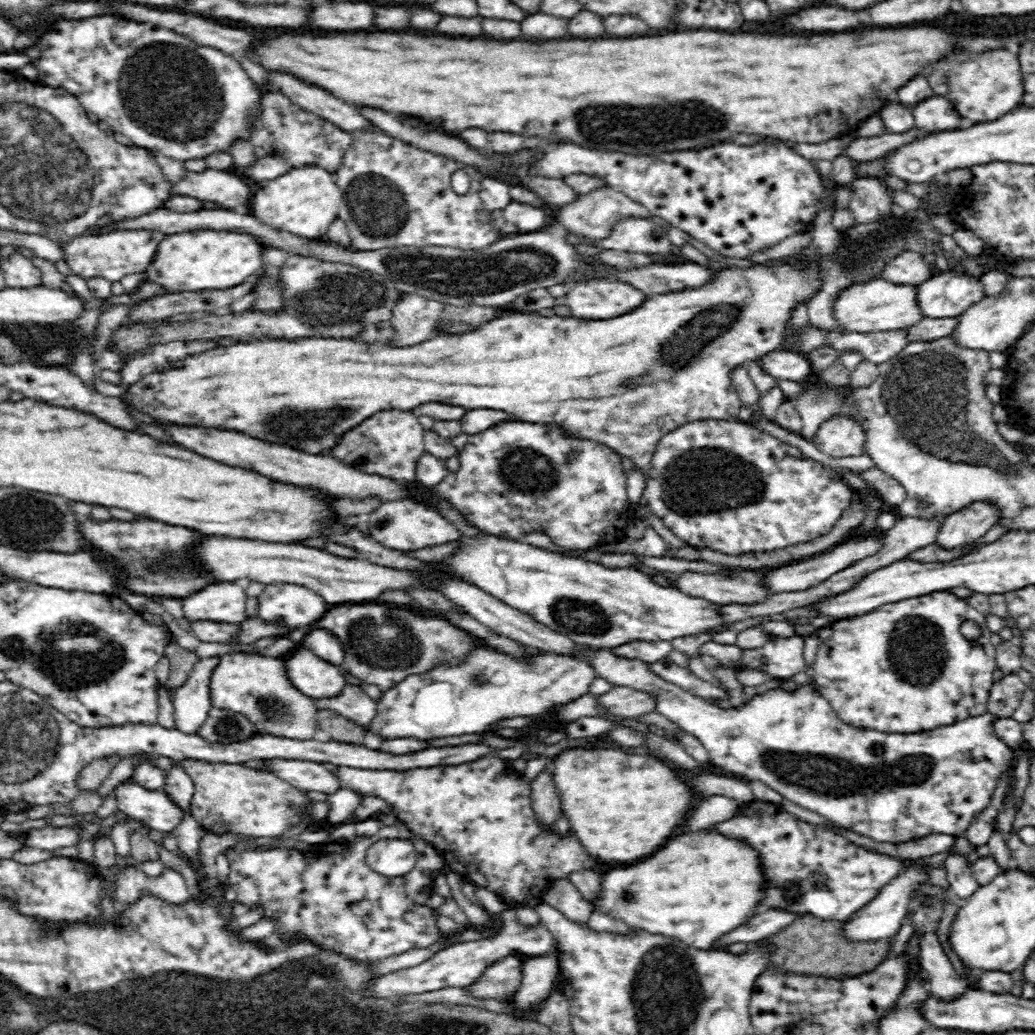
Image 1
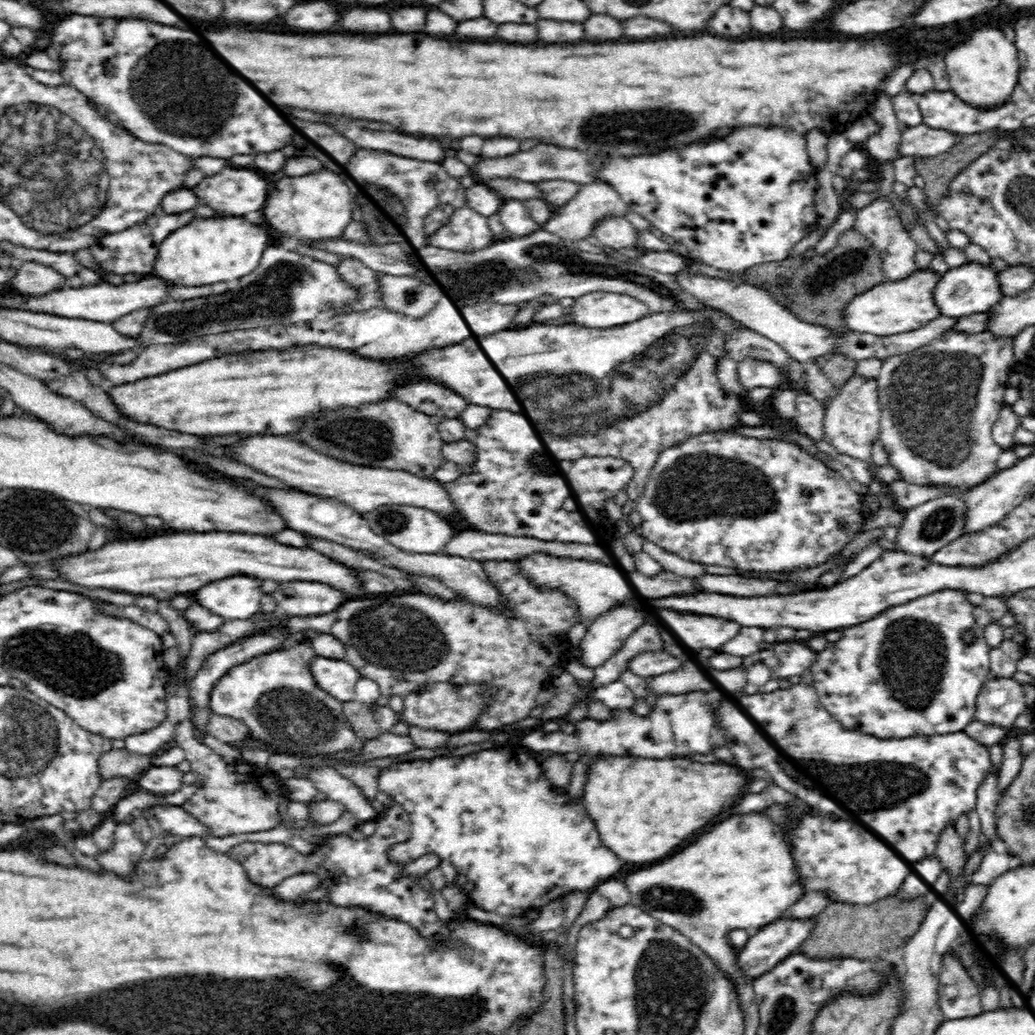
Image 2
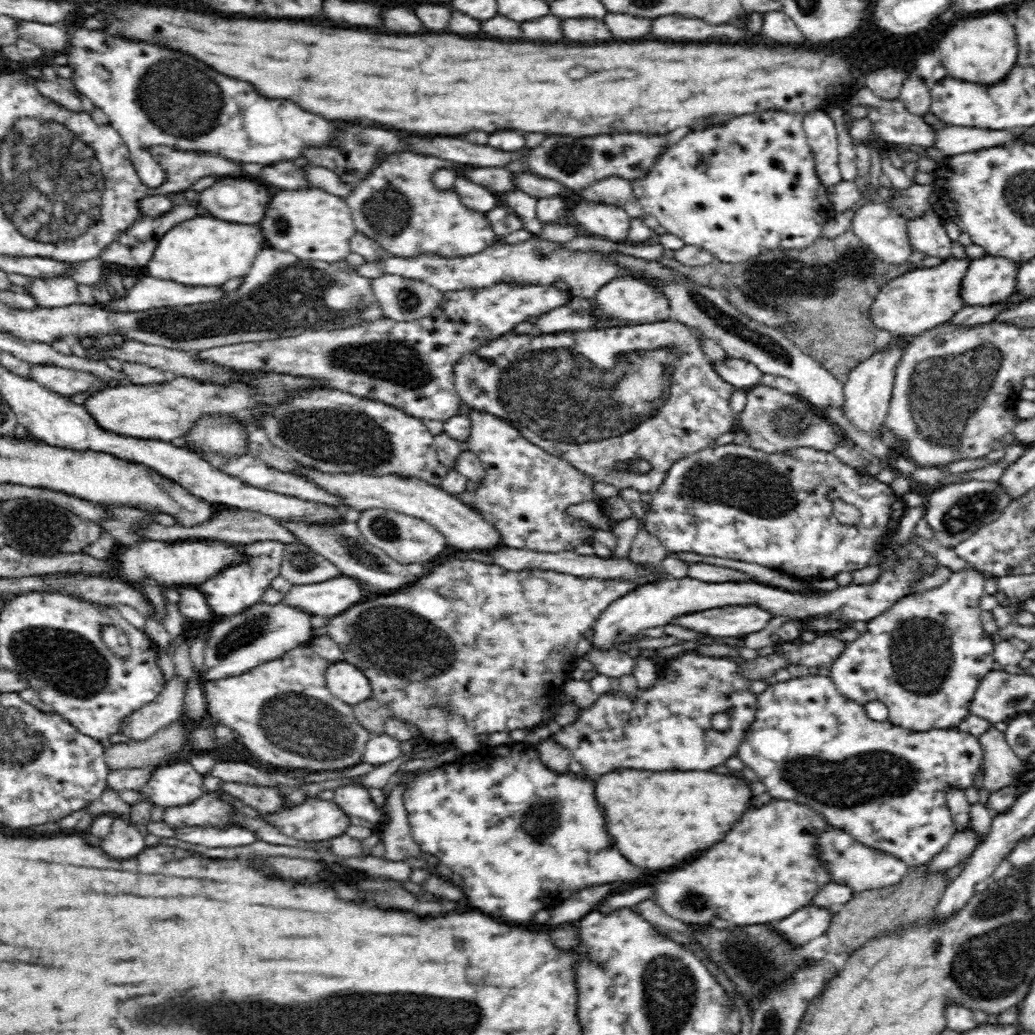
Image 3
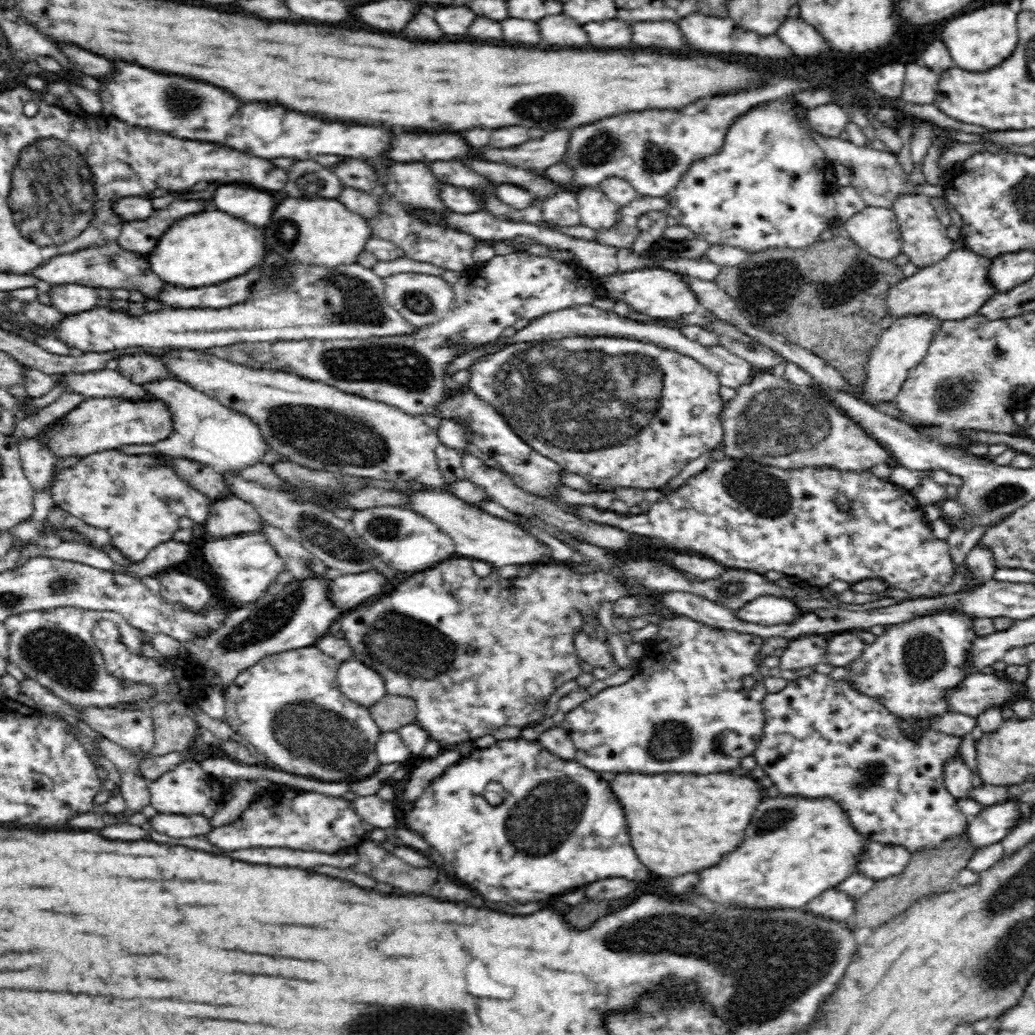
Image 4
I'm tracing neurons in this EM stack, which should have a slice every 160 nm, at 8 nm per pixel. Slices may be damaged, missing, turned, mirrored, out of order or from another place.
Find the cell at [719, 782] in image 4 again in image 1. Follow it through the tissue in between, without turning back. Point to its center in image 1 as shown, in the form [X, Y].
[623, 806]

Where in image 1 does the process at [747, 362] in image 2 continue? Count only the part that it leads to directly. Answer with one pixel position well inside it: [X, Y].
[785, 365]

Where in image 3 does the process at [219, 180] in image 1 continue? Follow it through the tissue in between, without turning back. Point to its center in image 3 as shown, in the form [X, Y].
[230, 200]

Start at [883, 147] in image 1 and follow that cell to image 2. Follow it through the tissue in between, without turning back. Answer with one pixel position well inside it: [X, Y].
[924, 141]

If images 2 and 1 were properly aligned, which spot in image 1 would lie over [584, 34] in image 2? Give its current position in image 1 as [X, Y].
[587, 31]

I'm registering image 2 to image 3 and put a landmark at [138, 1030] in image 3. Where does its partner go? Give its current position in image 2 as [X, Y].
[139, 1029]

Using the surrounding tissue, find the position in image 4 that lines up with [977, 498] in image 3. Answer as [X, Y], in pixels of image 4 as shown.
[977, 498]

